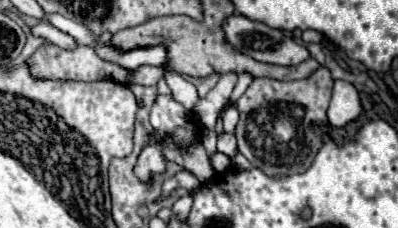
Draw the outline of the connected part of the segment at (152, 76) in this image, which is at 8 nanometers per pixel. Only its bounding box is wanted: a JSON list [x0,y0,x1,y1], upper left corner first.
[134,66,162,86]

